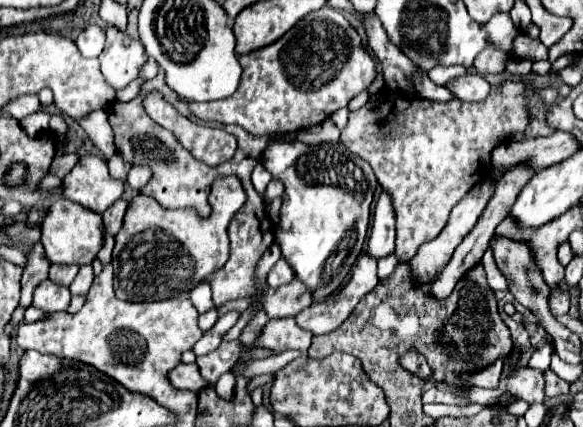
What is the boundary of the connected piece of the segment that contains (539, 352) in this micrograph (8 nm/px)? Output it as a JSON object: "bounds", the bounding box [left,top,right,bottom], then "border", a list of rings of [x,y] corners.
{"bounds":[528,344,552,372],"border":[[[546,344],[538,348],[531,356],[528,366],[534,369],[538,369],[542,372],[547,370],[550,366],[552,346]]]}

